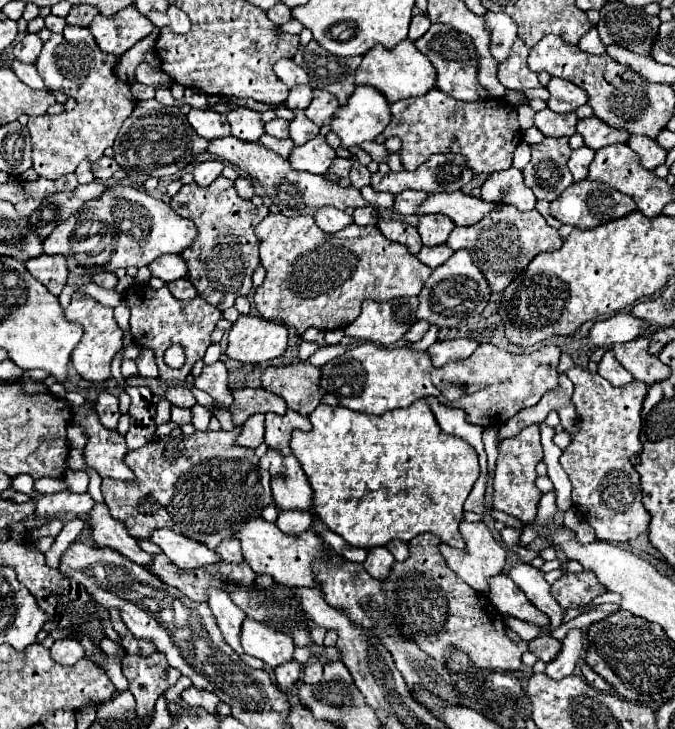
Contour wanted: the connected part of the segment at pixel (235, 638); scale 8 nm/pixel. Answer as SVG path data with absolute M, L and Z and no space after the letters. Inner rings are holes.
M222 589L208 591L208 605L220 625L220 631L222 631L226 643L242 657L244 663L248 663L250 667L256 667L256 669L264 669L264 663L260 659L246 655L240 645L240 629L242 629L242 621L246 615L242 613L242 609L238 609L238 605L234 605L230 595Z

